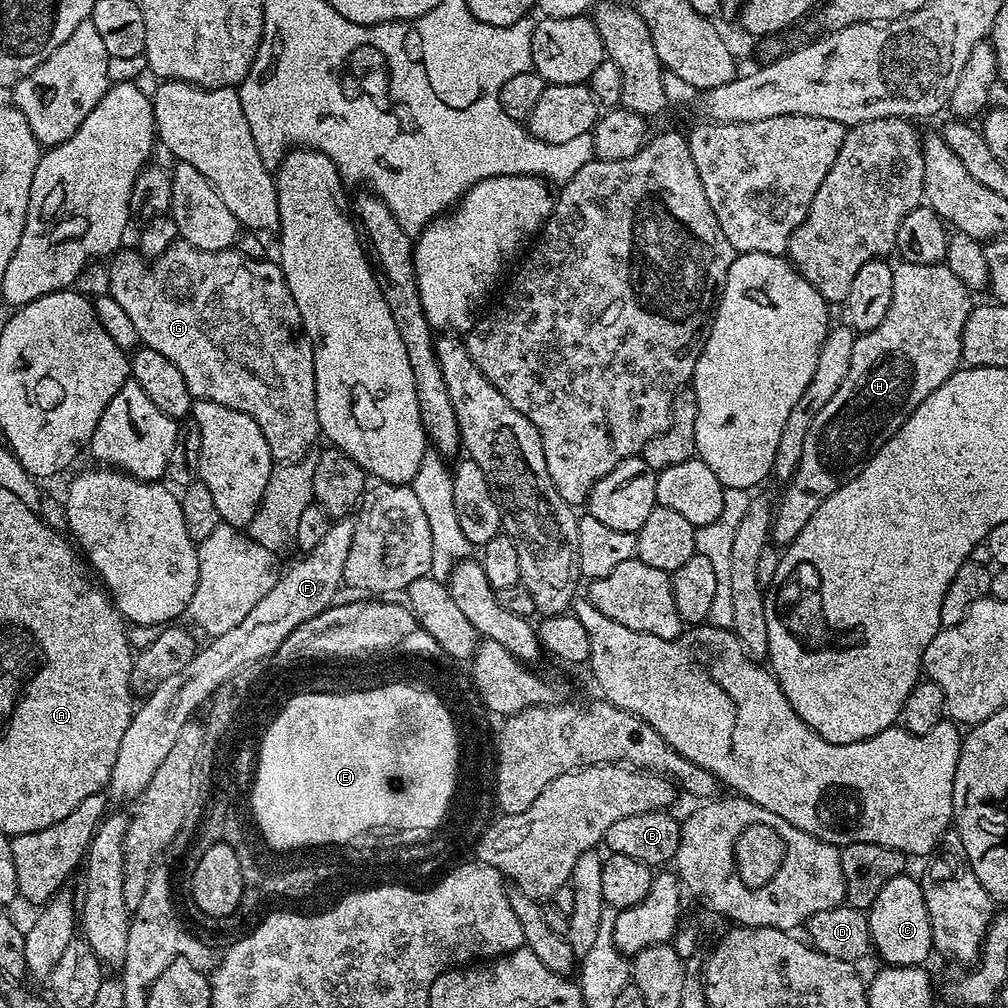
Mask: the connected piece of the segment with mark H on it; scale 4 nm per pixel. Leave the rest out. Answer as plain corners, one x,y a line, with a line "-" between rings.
900,262
892,273
894,298
890,298
886,318
874,330
857,335
846,382
838,386
838,394
810,422
806,446
802,446
802,462
798,462
798,470
783,487
780,508
778,504
772,517
773,545
792,544
802,534
802,526
814,518
814,510
845,480
857,476
864,463
903,426
918,405
961,367
964,327
974,307
968,288
945,263

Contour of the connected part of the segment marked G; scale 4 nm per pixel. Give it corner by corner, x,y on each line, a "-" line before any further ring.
183,242
171,244
162,255
155,257
151,263
139,251
124,251
117,251
111,257
110,262
112,264
107,265
108,295
114,298
114,302
120,303
126,309
126,315
134,321
134,330
138,330
140,344
146,348
153,348
165,358
170,358
170,361
178,366
178,371
185,378
190,394
196,400
218,402
230,410
250,414
254,418
254,422
258,422
262,434
266,434
266,446
270,446
273,461
291,462
303,460
305,456
309,455
313,451
312,443
315,442
316,436
318,440
321,435
318,410
316,409
316,379
314,378
312,343
304,334
298,314
298,306
290,294
284,271
280,269
279,263
272,261
271,264
271,259
268,258
251,260
232,248
223,248
221,252
207,252

